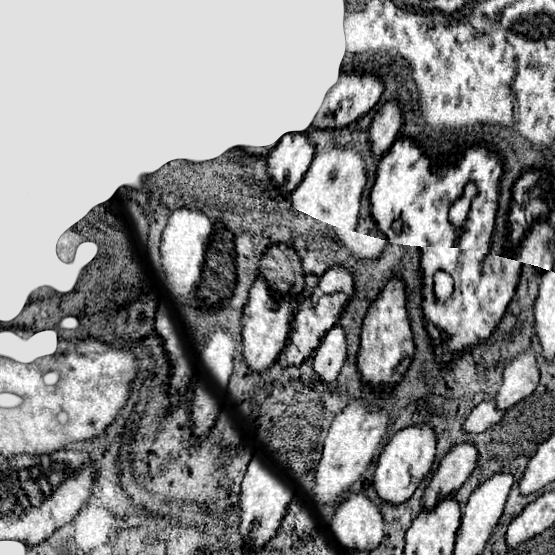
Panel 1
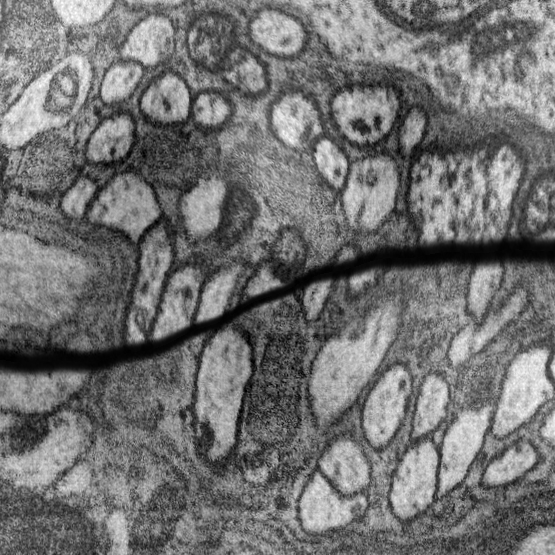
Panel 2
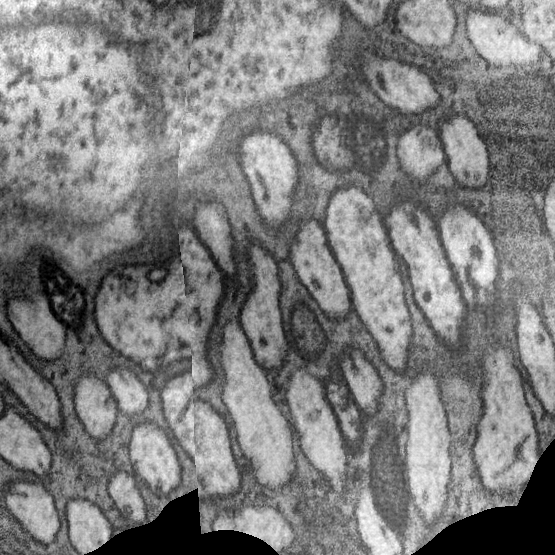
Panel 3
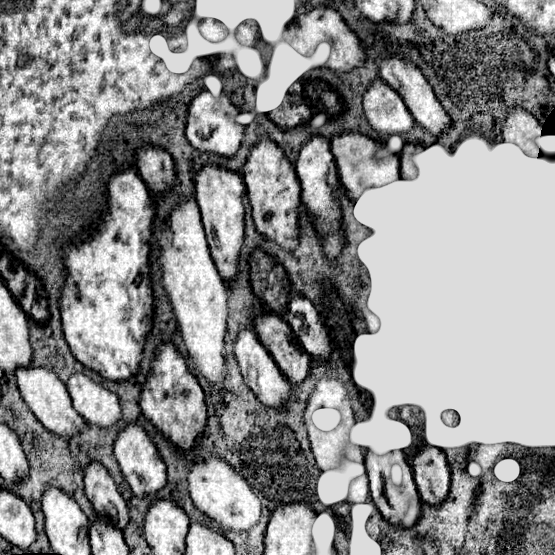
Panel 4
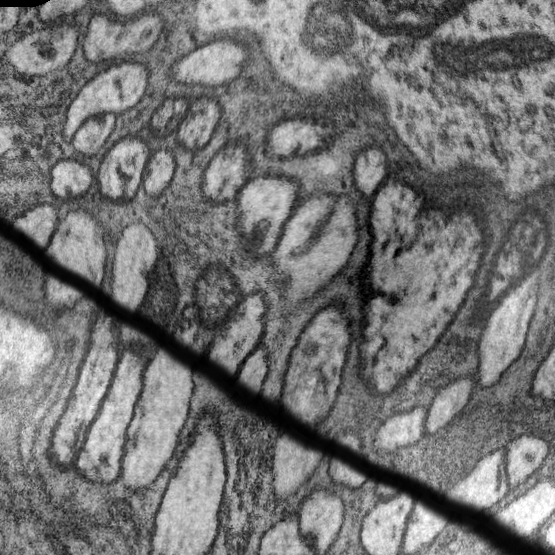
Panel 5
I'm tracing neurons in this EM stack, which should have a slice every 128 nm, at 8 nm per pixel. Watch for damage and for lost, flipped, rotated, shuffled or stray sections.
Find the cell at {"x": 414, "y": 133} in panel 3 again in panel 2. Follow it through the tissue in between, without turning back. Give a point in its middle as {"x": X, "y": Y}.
{"x": 121, "y": 80}

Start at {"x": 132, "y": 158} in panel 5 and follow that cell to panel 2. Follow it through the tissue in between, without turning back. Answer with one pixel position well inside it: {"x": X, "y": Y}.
{"x": 168, "y": 99}

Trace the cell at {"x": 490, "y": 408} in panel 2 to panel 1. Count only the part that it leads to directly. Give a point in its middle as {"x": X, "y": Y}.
{"x": 486, "y": 501}

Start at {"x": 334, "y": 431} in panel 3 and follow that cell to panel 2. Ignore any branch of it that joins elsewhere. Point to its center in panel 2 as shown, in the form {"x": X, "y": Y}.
{"x": 319, "y": 289}

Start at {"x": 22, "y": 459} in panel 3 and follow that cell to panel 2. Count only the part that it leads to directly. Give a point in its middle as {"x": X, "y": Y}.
{"x": 528, "y": 386}

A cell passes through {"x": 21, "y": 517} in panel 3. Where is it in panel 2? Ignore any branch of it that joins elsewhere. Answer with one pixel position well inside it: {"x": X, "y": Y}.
{"x": 510, "y": 466}

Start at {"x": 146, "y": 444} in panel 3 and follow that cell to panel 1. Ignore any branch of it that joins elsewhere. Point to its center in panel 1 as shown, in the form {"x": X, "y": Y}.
{"x": 408, "y": 459}

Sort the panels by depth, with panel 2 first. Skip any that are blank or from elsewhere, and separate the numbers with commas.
2, 1, 5, 4, 3

